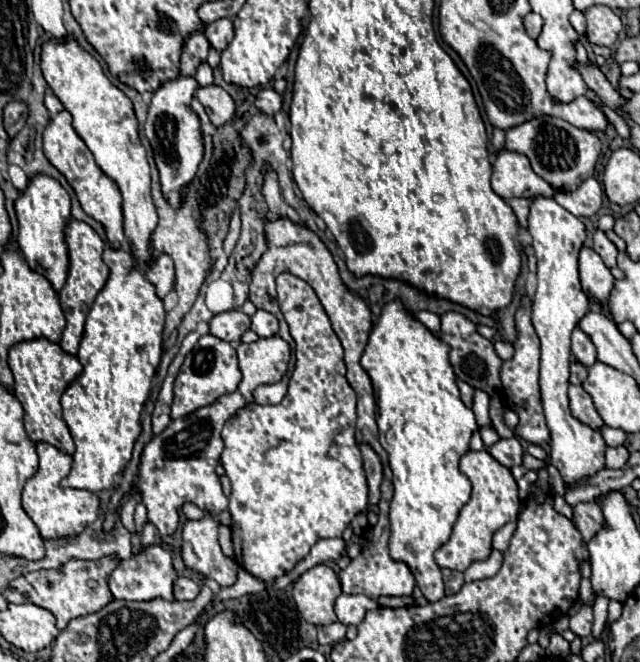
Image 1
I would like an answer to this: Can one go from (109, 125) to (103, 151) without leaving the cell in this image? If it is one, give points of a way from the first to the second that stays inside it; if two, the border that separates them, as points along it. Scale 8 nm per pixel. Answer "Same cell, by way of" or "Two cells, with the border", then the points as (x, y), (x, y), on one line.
Same cell, by way of (107, 138)

